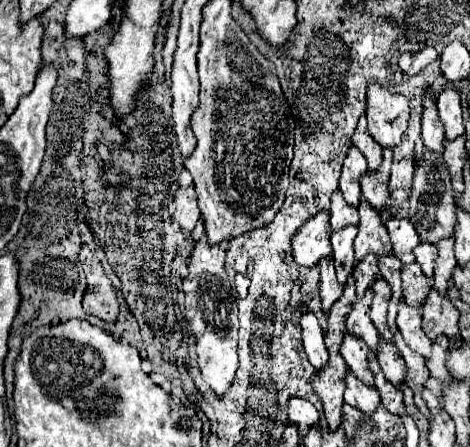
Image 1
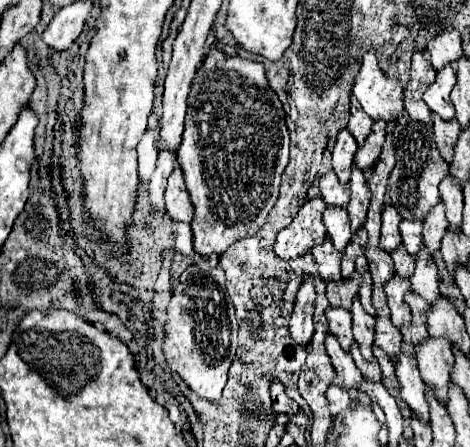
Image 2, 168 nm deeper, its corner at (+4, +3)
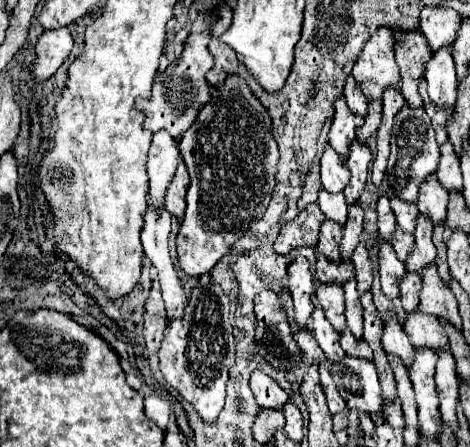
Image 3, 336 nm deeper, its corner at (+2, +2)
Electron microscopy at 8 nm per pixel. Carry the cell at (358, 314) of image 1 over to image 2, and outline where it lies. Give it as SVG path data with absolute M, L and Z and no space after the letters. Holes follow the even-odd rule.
M354 272L350 276L350 280L342 280L338 284L328 284L326 288L328 288L330 306L350 310L350 304L354 300L354 296L358 296L360 284L362 284L362 276L358 276L358 272Z

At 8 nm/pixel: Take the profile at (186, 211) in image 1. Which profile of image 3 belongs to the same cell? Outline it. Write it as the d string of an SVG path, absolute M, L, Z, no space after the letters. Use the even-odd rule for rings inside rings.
M180 161L178 169L176 169L176 175L166 191L166 209L170 215L182 219L184 217L184 209L186 209L186 191L188 191L188 185L190 185L190 177L188 177L188 171L186 171L186 165L184 161Z

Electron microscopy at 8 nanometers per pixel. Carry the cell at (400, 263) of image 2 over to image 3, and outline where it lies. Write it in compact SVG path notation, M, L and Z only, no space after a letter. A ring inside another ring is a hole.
M396 227L396 233L392 235L390 243L392 243L392 247L394 247L394 251L396 251L400 261L406 261L408 253L414 249L414 237L412 237L412 233L404 233L400 227Z

